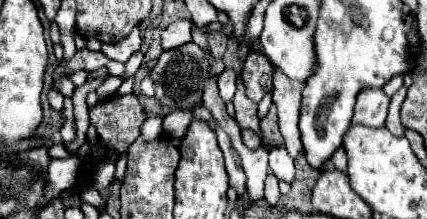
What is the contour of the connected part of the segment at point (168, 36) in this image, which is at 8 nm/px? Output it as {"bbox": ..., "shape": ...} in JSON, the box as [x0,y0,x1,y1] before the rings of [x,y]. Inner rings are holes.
{"bbox":[162,21,192,51],"shape":[[[174,21],[166,29],[162,29],[162,49],[168,51],[168,49],[176,49],[188,43],[190,33],[192,33],[190,27],[192,27],[190,21]]]}

